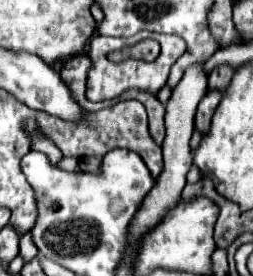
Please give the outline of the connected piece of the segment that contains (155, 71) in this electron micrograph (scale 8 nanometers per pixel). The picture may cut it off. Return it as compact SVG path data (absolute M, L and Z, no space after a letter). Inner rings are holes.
M141 30L139 34L131 36L131 38L103 38L103 36L95 36L91 38L89 42L89 52L87 56L91 58L91 70L87 72L87 92L85 96L91 100L91 102L101 102L101 100L109 100L109 98L117 98L123 90L127 88L139 88L139 90L145 90L145 92L151 92L151 94L157 94L165 84L167 84L167 76L169 76L169 70L171 66L175 64L175 60L185 52L185 42L179 38L179 36L169 36L169 34L155 34L155 32L147 32L147 30ZM143 38L155 38L159 44L161 44L161 52L159 56L153 60L153 62L145 62L145 60L135 60L135 58L127 58L123 62L109 62L105 52L109 50L117 50L117 48L123 48L123 46L131 46L131 44L137 44L139 40Z

